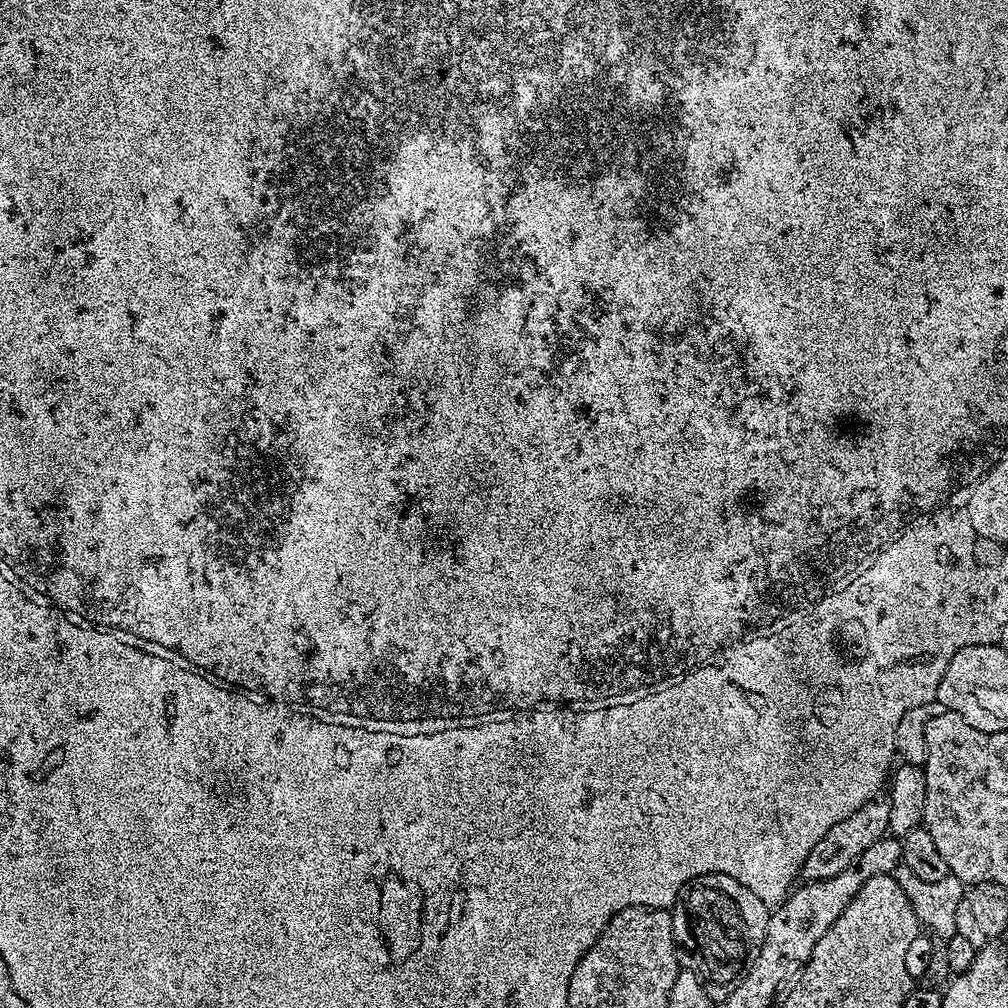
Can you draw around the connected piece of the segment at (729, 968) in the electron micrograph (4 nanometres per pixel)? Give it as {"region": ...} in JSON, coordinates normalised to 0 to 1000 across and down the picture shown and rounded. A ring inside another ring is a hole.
{"region":[[[706,864],[695,865],[682,878],[683,890],[679,893],[679,901],[683,904],[687,933],[702,959],[701,967],[714,976],[725,977],[756,938],[762,922],[764,901],[758,898],[757,891],[749,885],[751,882],[745,876],[737,877],[732,870],[722,865]]]}

